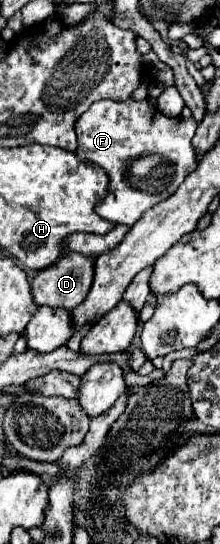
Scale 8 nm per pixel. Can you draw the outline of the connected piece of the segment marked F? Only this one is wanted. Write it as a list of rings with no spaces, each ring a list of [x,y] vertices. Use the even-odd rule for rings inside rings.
[[[99,100],[93,102],[87,112],[79,116],[75,122],[77,130],[77,156],[87,162],[95,162],[101,166],[109,176],[109,192],[105,200],[95,206],[95,212],[113,222],[133,226],[145,210],[157,206],[159,202],[167,200],[179,184],[197,168],[197,158],[191,146],[191,138],[197,130],[197,122],[193,118],[169,118],[155,110],[147,100],[143,102],[113,102],[113,100]],[[143,156],[161,156],[163,170],[127,170],[133,160]]]

